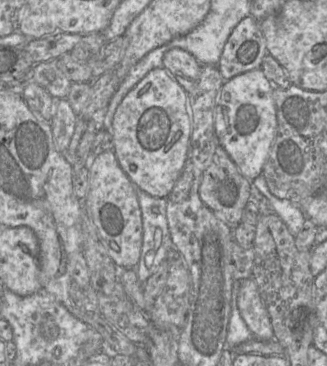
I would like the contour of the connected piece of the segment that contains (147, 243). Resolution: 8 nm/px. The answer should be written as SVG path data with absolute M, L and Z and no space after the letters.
M135 187L142 217L142 247L135 272L144 284L156 272L160 263L166 260L173 242L169 232L166 207L167 199L153 197Z

